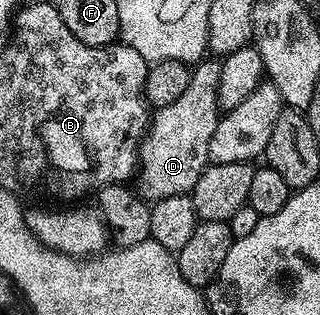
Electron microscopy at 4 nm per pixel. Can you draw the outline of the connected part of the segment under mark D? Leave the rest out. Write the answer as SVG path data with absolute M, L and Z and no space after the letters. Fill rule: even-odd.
M204 60L192 69L189 88L185 88L185 93L178 100L173 100L173 104L160 106L154 111L141 143L141 169L137 174L137 178L143 181L142 189L148 199L190 195L201 172L207 169L209 140L213 140L213 132L221 117L220 84L220 63Z

